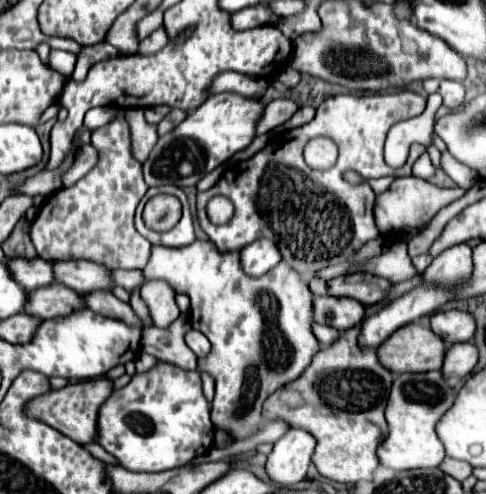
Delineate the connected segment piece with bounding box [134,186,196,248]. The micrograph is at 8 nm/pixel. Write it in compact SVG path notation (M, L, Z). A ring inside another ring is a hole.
M178 186L149 188L136 208L134 224L136 230L138 230L146 240L150 240L150 244L154 244L154 246L180 248L180 246L188 246L188 244L192 244L192 242L196 240L196 234L194 234L194 222L192 222L192 214L190 214L190 204L188 204L188 198L186 198L184 190L178 188ZM158 192L174 194L174 196L182 202L182 218L180 218L180 222L178 222L172 230L168 230L168 232L152 232L152 230L146 230L146 226L144 226L144 221L142 219L142 212L146 202L158 194Z

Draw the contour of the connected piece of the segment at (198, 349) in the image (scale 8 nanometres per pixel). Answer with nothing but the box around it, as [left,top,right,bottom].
[184,330,212,358]

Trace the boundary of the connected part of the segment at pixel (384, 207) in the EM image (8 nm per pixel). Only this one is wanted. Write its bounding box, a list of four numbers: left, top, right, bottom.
[374,176,464,234]

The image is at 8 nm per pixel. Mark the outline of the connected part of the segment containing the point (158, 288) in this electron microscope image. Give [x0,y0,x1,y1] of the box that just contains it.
[140,280,178,328]

